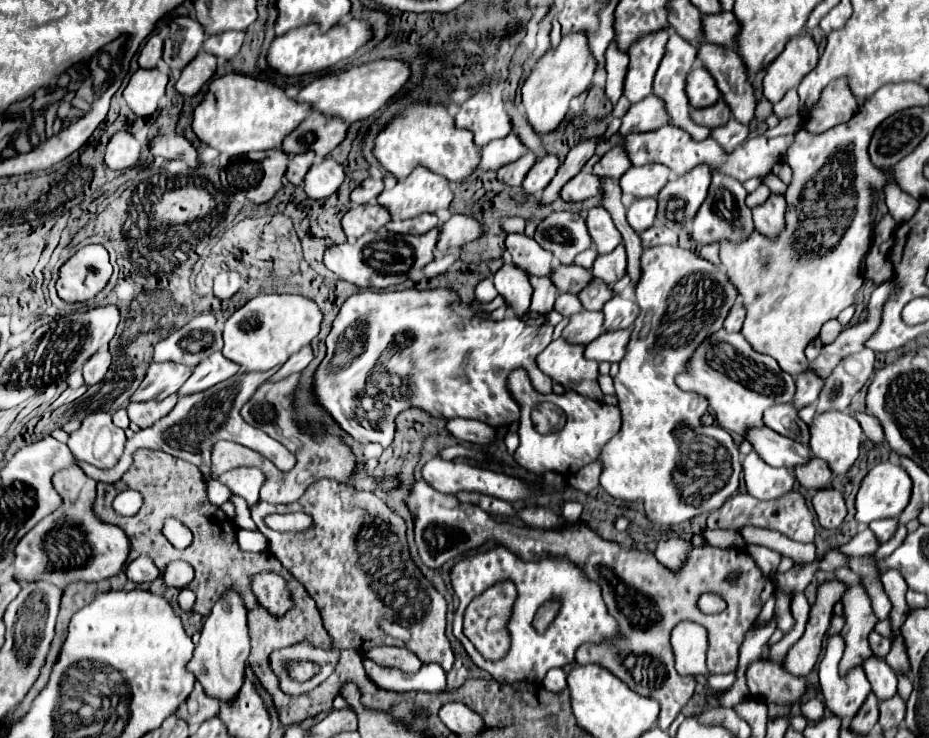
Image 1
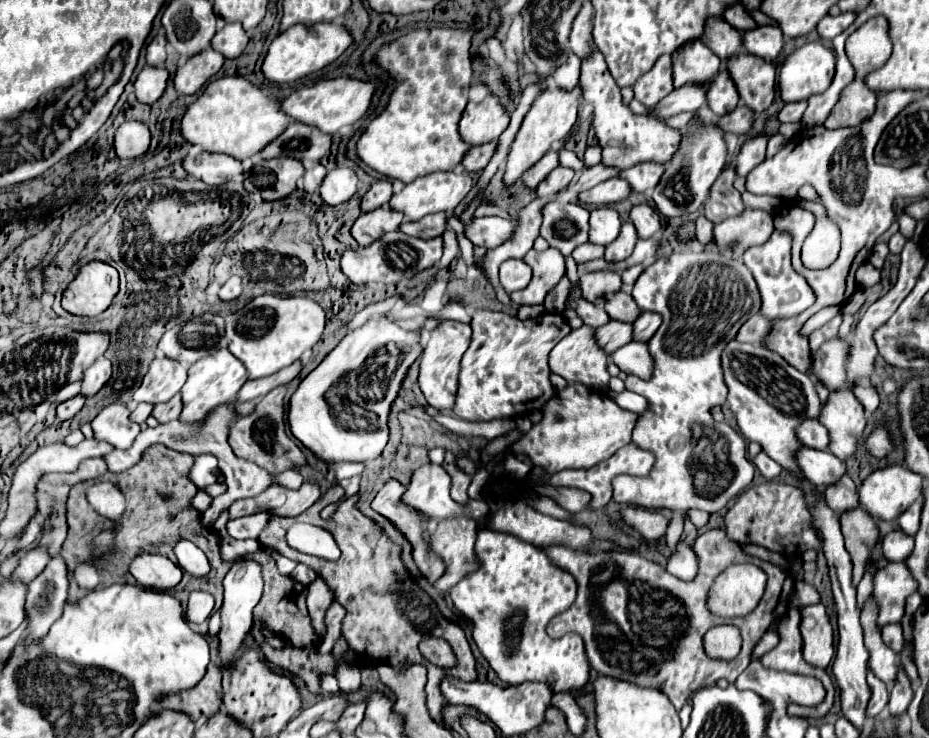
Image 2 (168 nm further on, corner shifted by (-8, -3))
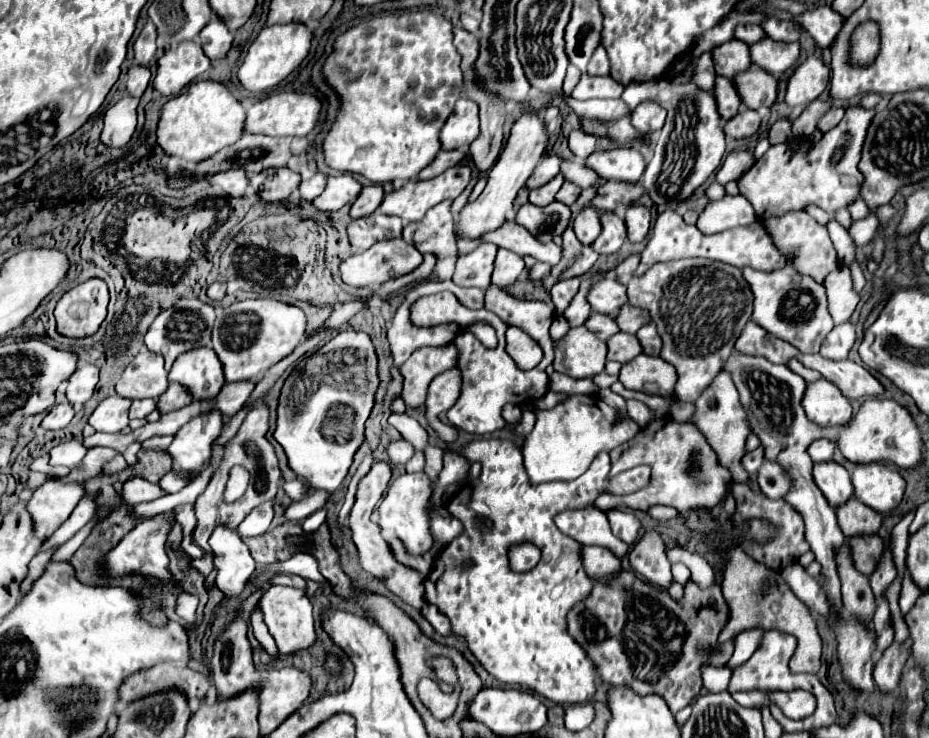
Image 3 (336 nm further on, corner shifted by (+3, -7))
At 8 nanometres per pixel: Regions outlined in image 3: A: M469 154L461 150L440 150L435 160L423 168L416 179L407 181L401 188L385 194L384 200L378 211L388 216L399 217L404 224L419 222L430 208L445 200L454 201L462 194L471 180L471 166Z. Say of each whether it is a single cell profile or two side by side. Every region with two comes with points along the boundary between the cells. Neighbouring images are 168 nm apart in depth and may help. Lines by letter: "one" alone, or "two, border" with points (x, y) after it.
A: two, border (466, 161), (463, 160), (460, 163), (453, 164), (432, 177), (416, 179)

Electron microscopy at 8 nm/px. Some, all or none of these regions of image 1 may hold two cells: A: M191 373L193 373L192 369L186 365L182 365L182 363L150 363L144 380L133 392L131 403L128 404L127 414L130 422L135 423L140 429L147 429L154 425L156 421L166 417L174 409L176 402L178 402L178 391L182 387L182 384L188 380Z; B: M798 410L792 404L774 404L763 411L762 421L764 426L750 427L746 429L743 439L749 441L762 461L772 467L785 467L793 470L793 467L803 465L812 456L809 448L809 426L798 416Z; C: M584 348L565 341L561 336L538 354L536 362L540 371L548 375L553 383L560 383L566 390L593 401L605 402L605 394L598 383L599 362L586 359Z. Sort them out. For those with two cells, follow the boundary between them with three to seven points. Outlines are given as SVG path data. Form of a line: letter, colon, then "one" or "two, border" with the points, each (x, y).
A: two, border (177, 394), (169, 394), (161, 400), (151, 399), (131, 402)
B: two, border (764, 426), (786, 436), (808, 446)
C: one

